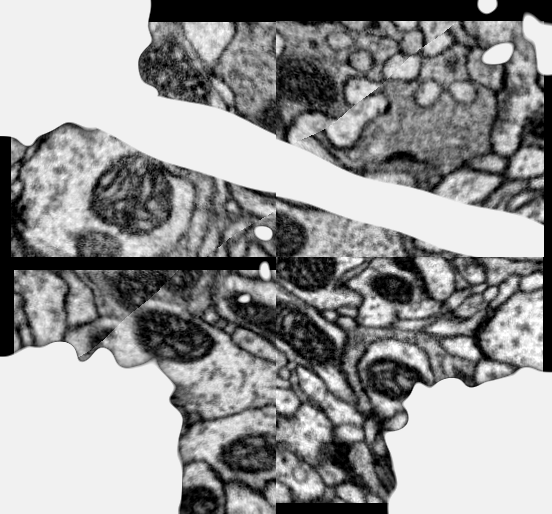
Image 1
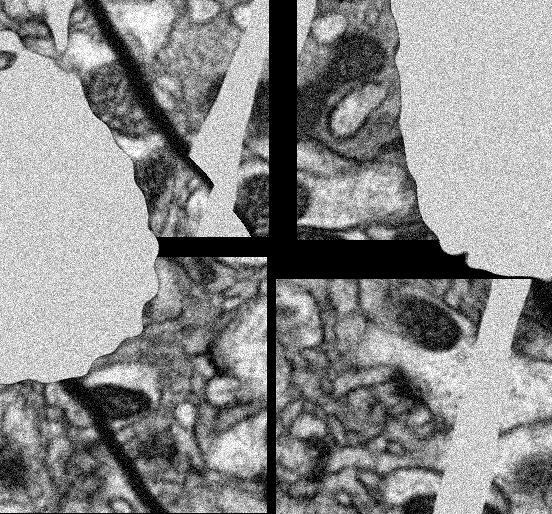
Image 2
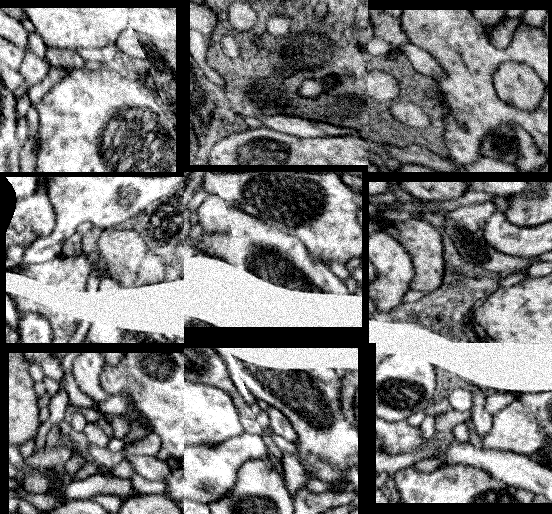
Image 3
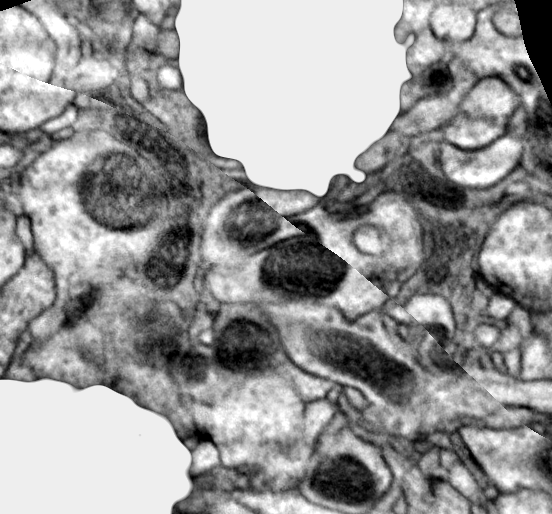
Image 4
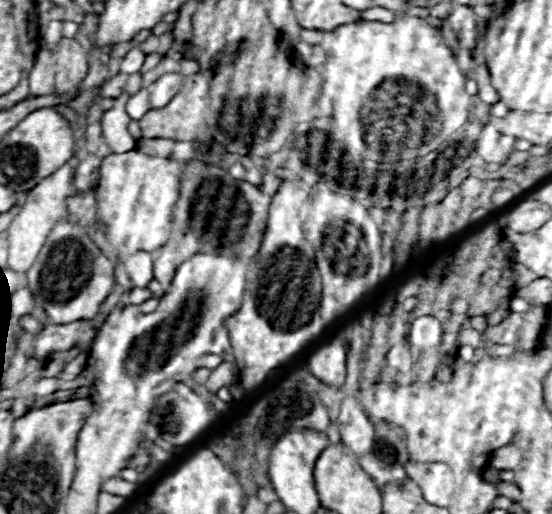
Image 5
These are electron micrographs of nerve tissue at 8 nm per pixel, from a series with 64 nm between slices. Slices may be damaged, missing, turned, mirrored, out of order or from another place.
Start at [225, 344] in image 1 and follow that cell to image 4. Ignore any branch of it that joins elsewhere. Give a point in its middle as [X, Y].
[248, 421]

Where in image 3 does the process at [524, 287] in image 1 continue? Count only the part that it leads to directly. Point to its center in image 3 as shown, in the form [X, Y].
[541, 269]

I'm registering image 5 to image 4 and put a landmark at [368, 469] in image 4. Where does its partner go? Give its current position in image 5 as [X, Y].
[72, 301]

